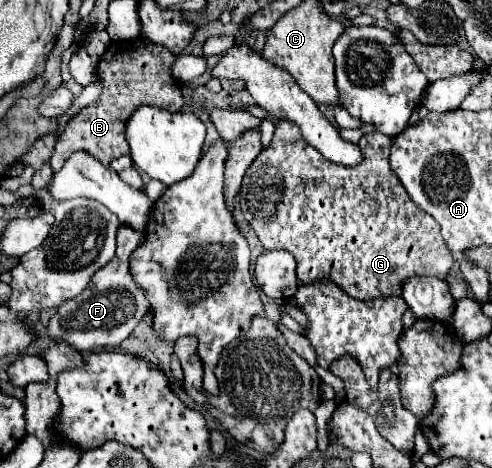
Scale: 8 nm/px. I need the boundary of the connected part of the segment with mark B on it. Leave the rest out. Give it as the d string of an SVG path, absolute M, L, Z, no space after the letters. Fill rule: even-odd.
M144 37L132 41L114 41L98 63L98 77L104 85L104 91L94 105L82 109L66 125L56 141L56 151L50 161L52 169L58 171L64 161L78 149L90 151L104 165L110 165L112 159L130 153L130 145L126 141L126 121L134 113L134 109L142 105L166 109L170 113L180 111L184 105L184 97L178 81L172 79L172 75L168 73L168 65L172 63L172 59L174 55L168 49L164 49L162 45L154 45Z

